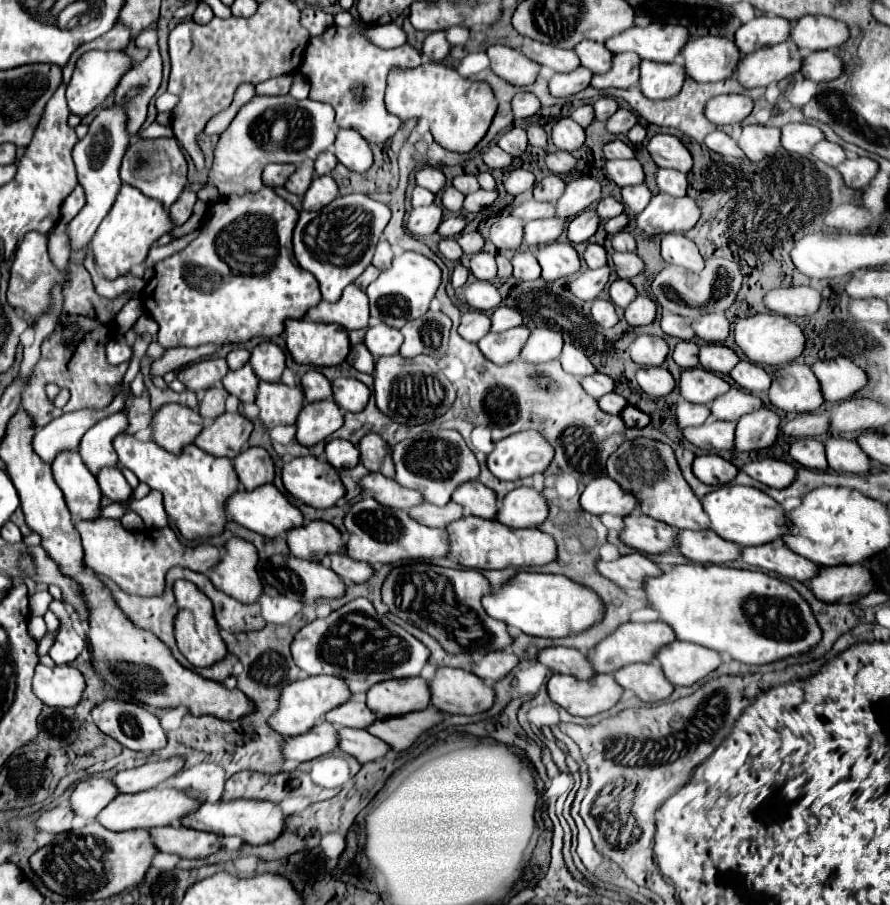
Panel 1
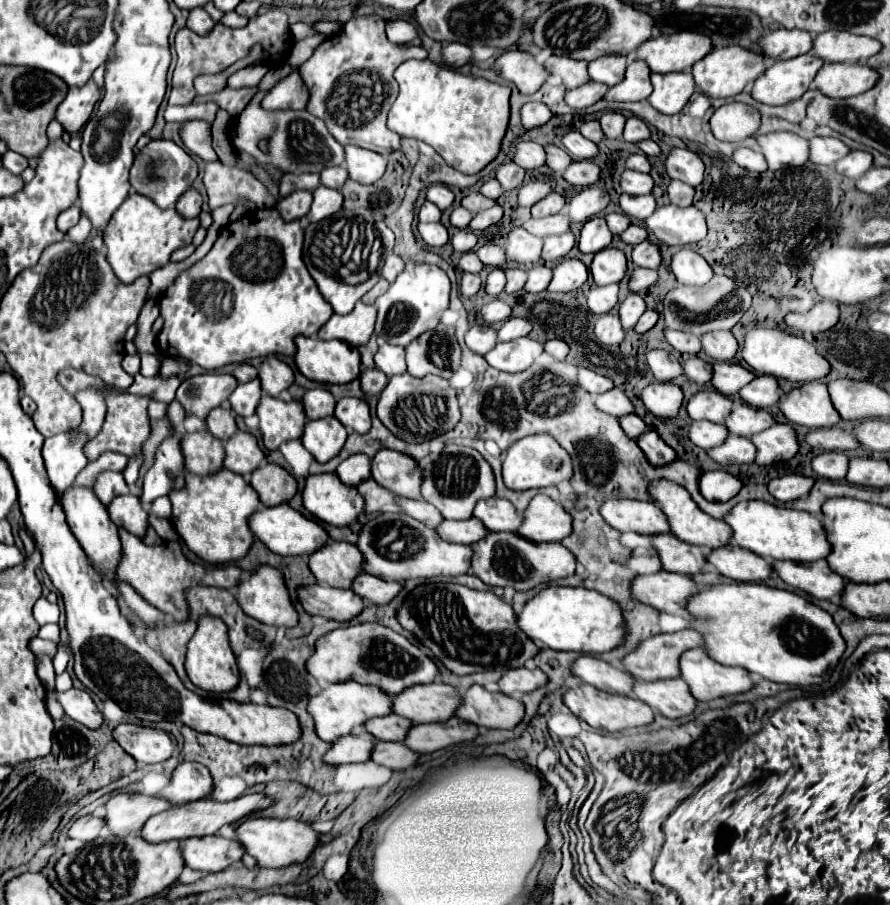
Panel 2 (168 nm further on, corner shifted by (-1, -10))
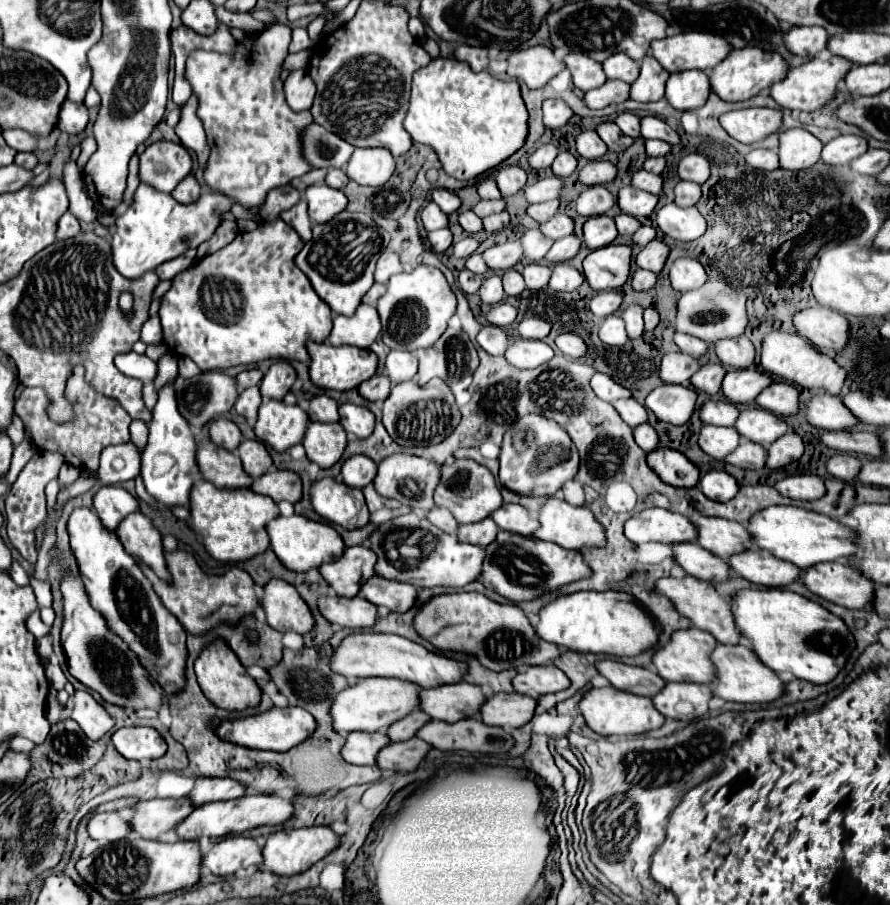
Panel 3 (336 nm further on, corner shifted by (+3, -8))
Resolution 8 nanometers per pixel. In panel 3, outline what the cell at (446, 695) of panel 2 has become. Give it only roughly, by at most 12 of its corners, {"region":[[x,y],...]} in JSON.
{"region":[[464,681],[420,691],[420,711],[446,723],[478,717],[482,689]]}

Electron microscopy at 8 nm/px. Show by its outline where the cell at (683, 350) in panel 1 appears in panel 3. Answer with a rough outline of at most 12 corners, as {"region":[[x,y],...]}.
{"region":[[702,365],[690,383],[700,391],[718,395],[726,367]]}

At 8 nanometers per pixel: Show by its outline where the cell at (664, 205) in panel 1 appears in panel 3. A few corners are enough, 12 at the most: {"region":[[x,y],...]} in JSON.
{"region":[[668,203],[654,223],[676,241],[694,241],[706,231],[696,207]]}

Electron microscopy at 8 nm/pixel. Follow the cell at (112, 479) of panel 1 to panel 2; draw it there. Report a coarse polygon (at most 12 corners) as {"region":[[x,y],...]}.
{"region":[[134,495],[110,503],[110,519],[144,539],[148,513]]}

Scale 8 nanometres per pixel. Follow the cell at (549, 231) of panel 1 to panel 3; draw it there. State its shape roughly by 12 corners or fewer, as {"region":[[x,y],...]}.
{"region":[[576,235],[554,241],[548,263],[570,261],[580,249]]}

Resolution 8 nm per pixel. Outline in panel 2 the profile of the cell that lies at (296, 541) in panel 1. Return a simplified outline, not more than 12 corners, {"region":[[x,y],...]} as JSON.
{"region":[[330,541],[310,555],[320,583],[350,589],[364,571],[352,543]]}

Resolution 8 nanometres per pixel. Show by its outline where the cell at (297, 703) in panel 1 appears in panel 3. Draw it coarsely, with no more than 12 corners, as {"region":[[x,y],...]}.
{"region":[[360,679],[334,695],[336,733],[386,729],[418,709],[416,685]]}

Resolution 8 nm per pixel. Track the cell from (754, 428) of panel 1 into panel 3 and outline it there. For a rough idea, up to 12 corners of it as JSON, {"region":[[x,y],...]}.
{"region":[[788,431],[770,443],[766,467],[778,469],[800,459],[804,443]]}

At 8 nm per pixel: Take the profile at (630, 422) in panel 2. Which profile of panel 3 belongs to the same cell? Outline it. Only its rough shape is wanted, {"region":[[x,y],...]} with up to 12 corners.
{"region":[[648,423],[634,427],[636,443],[644,451],[658,447],[658,435]]}

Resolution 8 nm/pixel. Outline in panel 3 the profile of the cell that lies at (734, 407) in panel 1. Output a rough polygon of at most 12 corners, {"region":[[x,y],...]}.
{"region":[[744,407],[736,431],[770,445],[788,431],[778,415]]}

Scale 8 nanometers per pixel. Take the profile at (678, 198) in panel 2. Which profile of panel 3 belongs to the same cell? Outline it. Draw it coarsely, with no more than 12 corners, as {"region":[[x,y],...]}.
{"region":[[678,181],[674,203],[692,207],[700,199],[700,185]]}

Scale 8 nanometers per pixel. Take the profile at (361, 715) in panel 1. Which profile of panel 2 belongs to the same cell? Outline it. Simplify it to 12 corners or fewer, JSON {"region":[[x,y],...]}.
{"region":[[400,715],[370,719],[364,727],[380,741],[402,743],[414,723]]}

